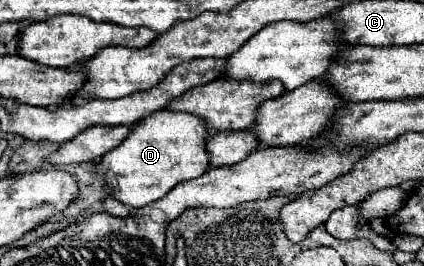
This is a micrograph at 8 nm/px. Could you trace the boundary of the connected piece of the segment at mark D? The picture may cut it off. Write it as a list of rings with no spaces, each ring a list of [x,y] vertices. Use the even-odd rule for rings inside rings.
[[[158,111],[132,127],[132,133],[96,163],[100,175],[104,175],[114,197],[124,205],[138,209],[164,197],[180,181],[190,181],[210,167],[210,155],[206,143],[210,137],[202,117],[176,111]]]

